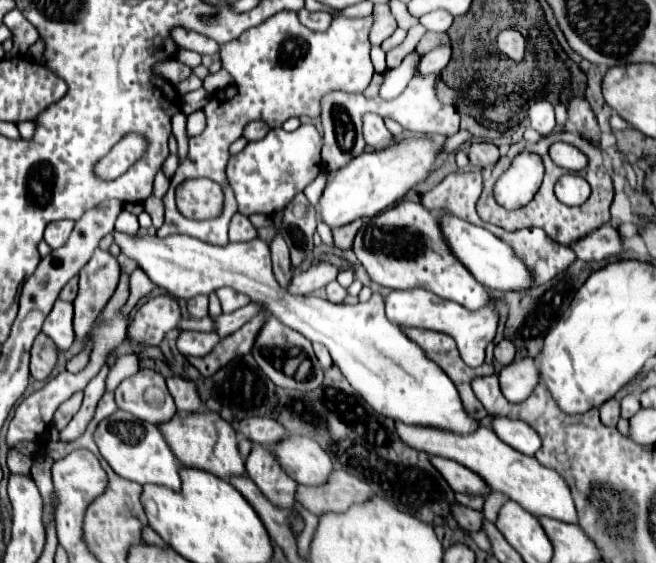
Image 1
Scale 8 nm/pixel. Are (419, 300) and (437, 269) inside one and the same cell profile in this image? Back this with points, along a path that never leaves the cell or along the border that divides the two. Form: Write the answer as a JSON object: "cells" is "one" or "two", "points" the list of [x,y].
{"cells":"two","points":[[390,290],[421,288],[431,293],[431,295],[439,296],[441,299],[457,302],[468,310],[482,308],[489,301],[494,300]]}

